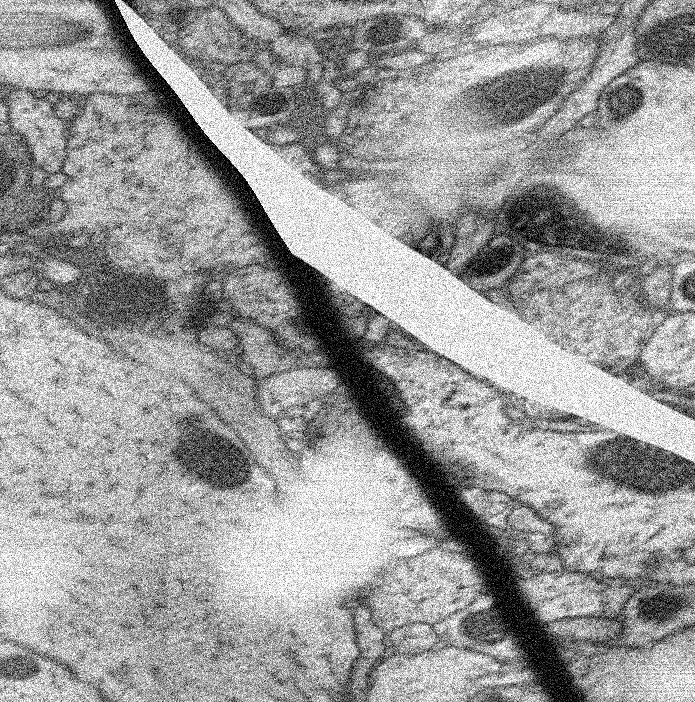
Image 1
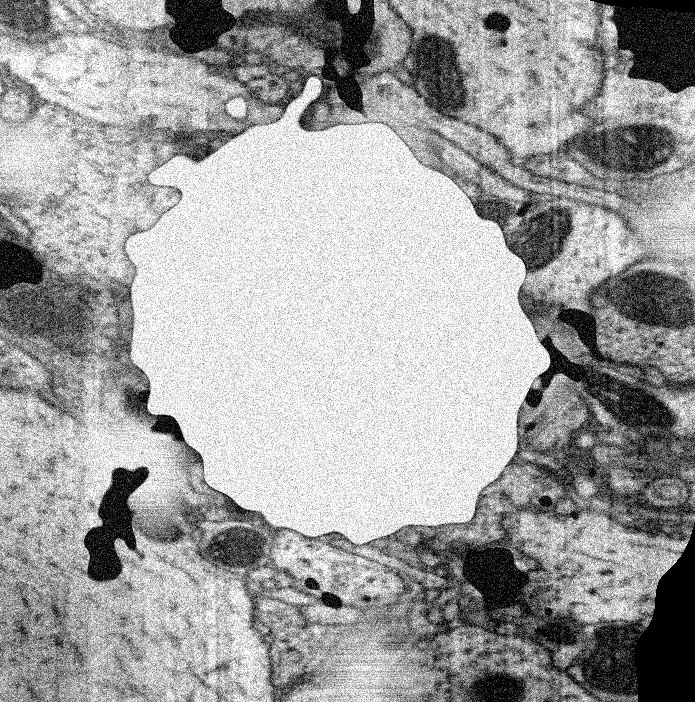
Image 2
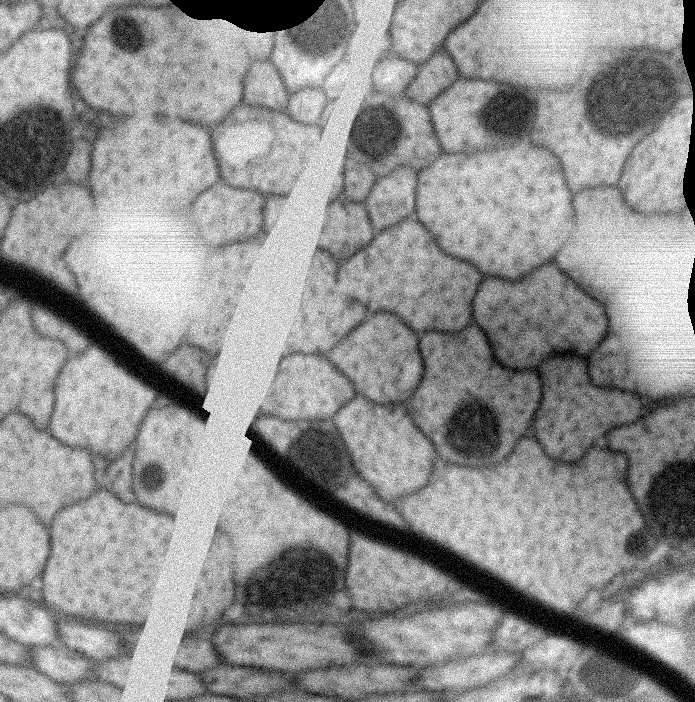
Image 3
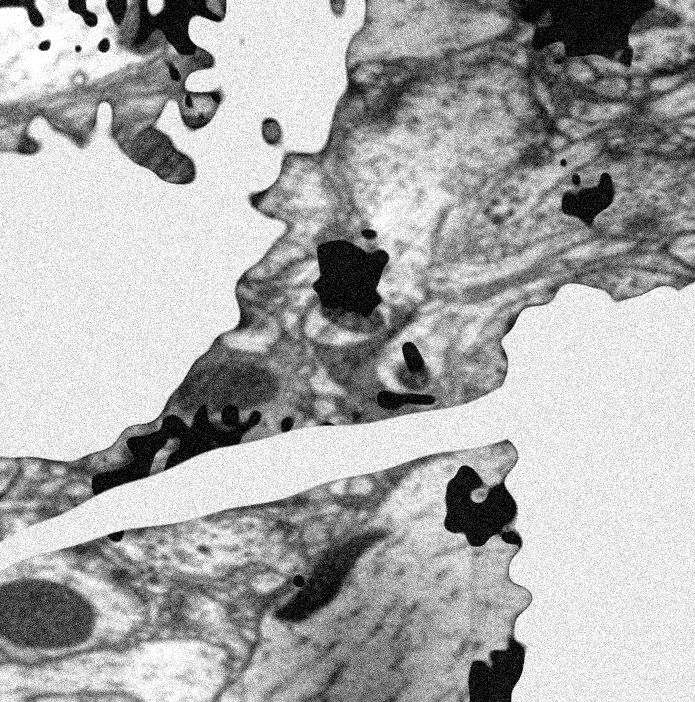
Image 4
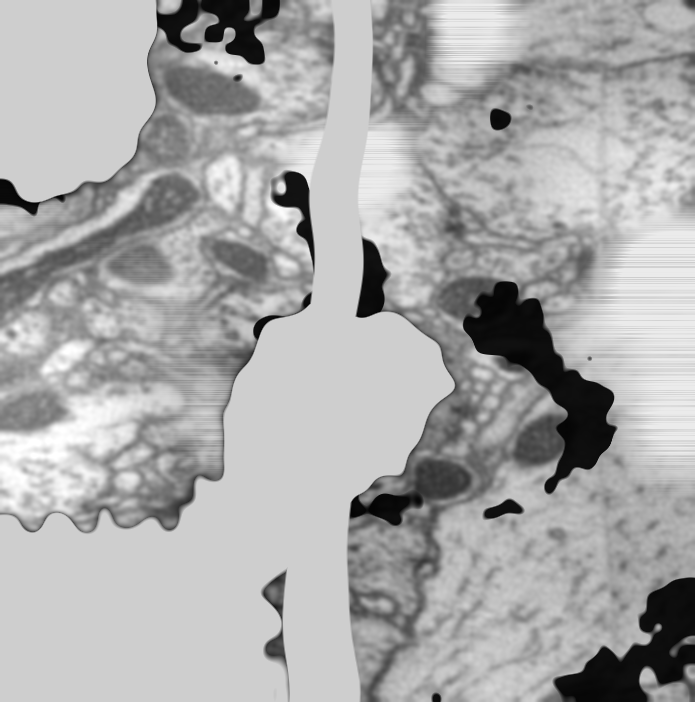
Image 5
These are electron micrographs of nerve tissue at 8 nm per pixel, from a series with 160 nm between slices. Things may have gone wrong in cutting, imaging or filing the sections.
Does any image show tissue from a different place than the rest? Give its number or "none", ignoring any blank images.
3

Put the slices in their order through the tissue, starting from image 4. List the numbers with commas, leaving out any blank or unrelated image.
4, 2, 5, 1

